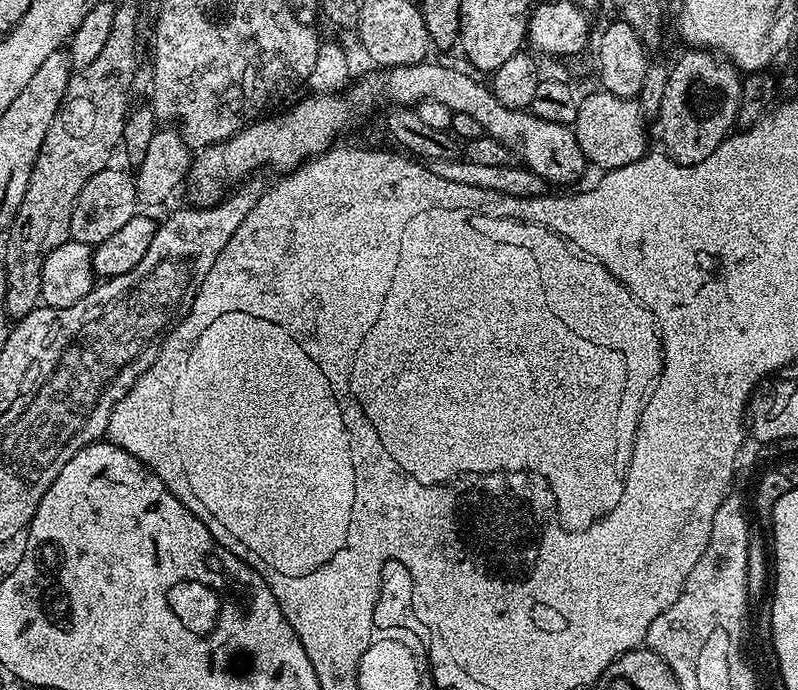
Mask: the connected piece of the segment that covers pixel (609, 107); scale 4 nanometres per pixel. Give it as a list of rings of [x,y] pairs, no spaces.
[[[595,90],[581,99],[574,123],[576,141],[589,165],[597,164],[600,170],[630,166],[649,151],[648,132],[644,129],[646,117],[636,98],[618,98],[603,90]]]

